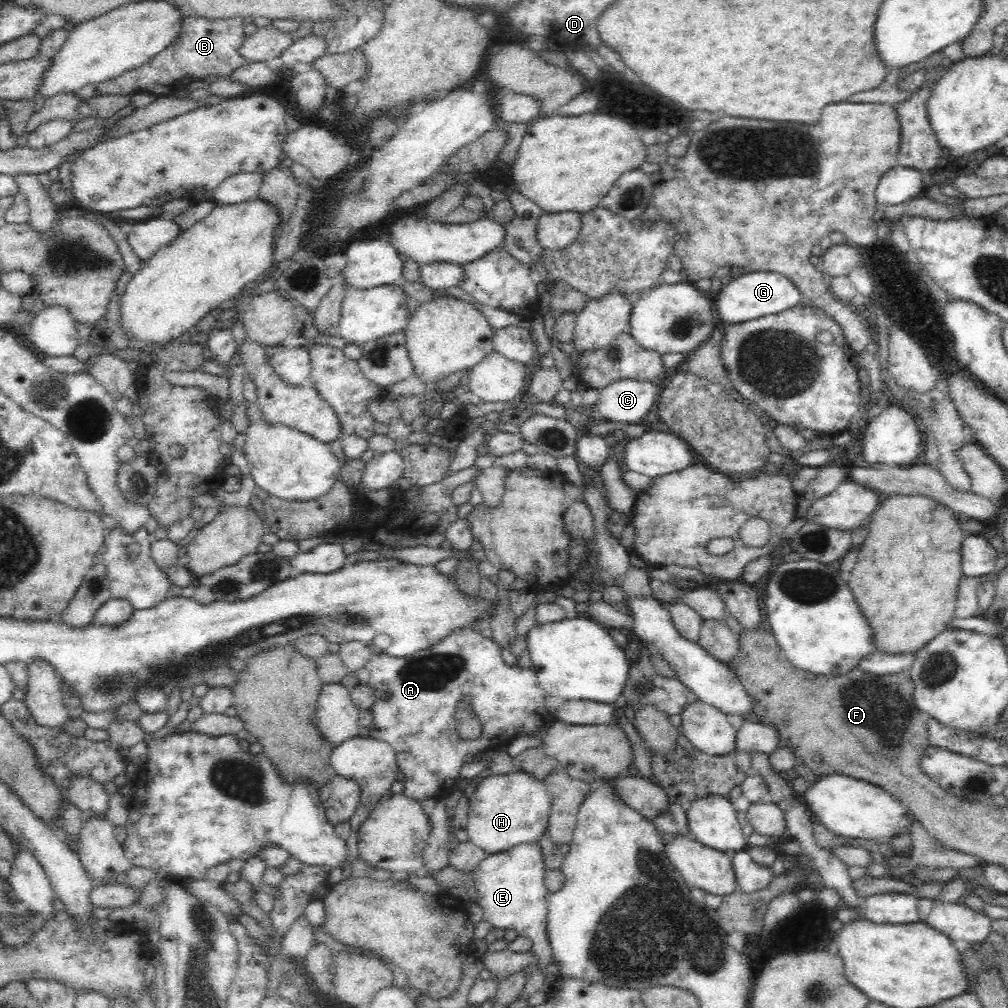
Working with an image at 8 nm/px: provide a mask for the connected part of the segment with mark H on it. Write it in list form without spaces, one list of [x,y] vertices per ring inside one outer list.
[[[524,771],[488,775],[481,779],[469,799],[466,831],[469,841],[487,855],[497,854],[519,844],[536,843],[547,832],[552,797],[545,782]]]

